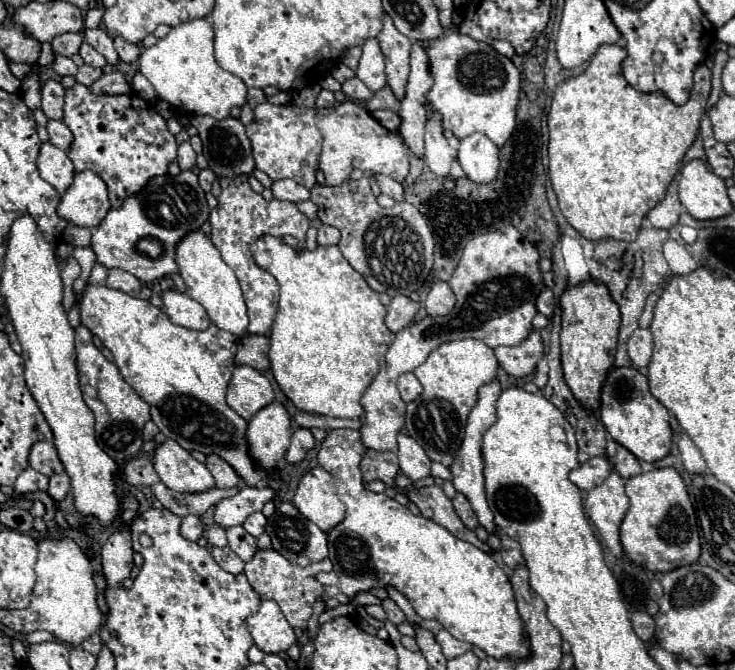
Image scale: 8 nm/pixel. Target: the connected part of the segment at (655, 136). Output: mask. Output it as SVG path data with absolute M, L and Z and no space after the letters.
M617 44L601 46L581 76L569 78L553 90L553 102L547 116L549 178L565 220L587 240L615 238L629 242L637 238L641 220L655 204L663 200L669 182L679 170L679 162L693 144L711 92L711 72L705 64L699 64L699 76L695 78L697 94L695 98L691 94L683 106L675 106L661 94L641 94L623 78L621 62L625 58L625 48Z

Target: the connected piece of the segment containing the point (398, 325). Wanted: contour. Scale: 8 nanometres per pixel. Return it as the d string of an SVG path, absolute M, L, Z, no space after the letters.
M395 296L391 300L391 304L387 306L387 316L385 316L385 326L395 334L399 330L403 330L405 326L409 326L415 318L419 310L419 304L415 304L413 300L409 300L407 296Z

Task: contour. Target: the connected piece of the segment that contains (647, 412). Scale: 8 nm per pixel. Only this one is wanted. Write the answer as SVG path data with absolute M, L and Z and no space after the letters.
M611 368L603 382L599 404L599 418L605 430L617 444L625 446L637 460L653 464L669 454L673 438L673 430L669 426L669 412L659 400L653 398L653 394L649 392L647 378L639 370Z

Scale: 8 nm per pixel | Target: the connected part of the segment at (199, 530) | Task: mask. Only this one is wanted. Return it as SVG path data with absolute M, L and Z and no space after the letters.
M185 516L181 522L181 536L185 540L197 542L203 536L203 524L199 520L199 516Z

